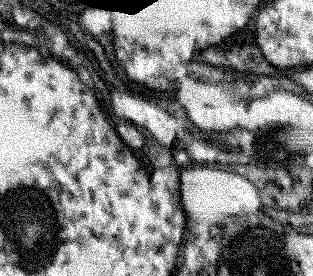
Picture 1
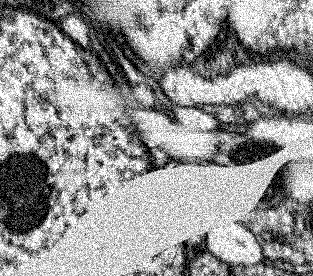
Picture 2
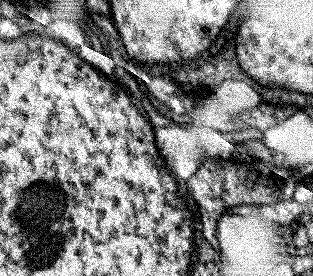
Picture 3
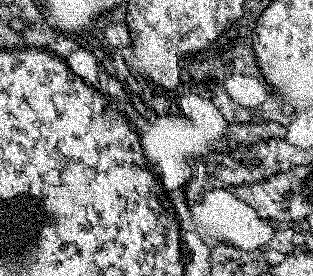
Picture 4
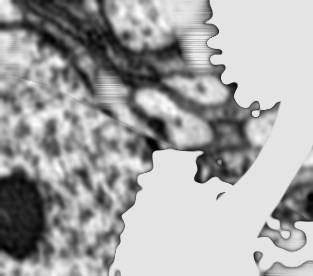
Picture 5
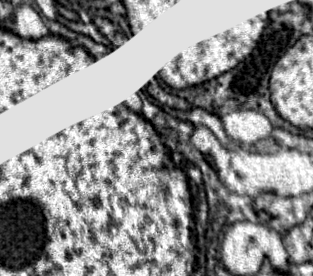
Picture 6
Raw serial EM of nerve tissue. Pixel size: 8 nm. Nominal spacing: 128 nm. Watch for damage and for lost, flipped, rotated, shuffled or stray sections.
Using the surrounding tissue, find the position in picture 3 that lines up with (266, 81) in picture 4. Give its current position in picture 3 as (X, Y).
(253, 89)

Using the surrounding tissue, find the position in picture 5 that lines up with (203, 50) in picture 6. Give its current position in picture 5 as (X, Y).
(158, 12)

